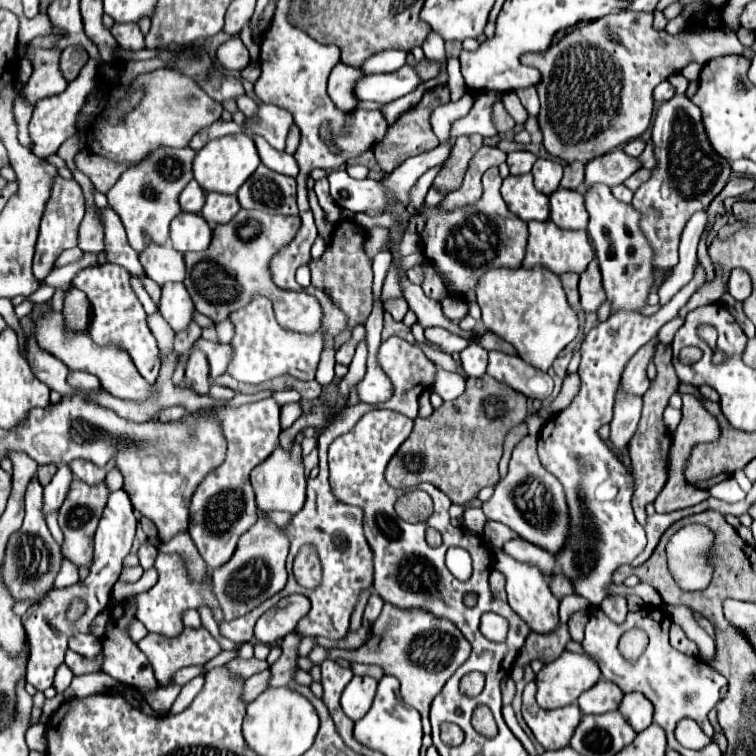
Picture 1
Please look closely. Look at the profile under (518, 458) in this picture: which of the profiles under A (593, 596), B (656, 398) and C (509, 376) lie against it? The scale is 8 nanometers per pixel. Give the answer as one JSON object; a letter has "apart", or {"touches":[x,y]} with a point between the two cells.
{"A":{"touches":[563,490]},"B":"apart","C":"apart"}

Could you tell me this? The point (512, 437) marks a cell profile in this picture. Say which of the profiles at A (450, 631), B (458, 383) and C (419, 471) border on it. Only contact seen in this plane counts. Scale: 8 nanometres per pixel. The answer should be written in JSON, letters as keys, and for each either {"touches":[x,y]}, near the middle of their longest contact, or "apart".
{"A":"apart","B":"apart","C":{"touches":[502,448]}}

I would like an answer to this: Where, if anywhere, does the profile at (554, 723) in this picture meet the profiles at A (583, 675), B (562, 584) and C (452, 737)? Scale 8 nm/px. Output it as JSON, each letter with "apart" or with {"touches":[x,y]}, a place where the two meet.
{"A":{"touches":[544,708]},"B":"apart","C":"apart"}

